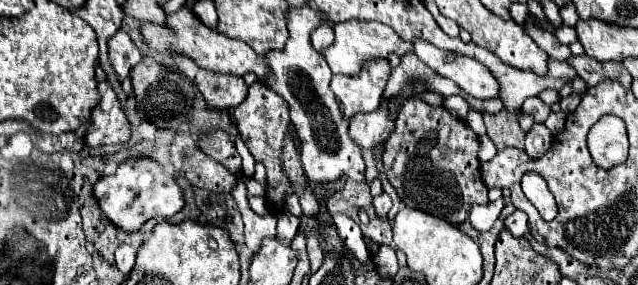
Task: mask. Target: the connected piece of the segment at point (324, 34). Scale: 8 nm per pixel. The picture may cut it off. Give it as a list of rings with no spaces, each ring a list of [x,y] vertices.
[[[327,24],[319,26],[317,30],[311,32],[311,42],[313,42],[313,48],[317,48],[319,52],[323,52],[325,48],[329,48],[333,44],[335,36],[333,36],[333,28],[329,28]]]

